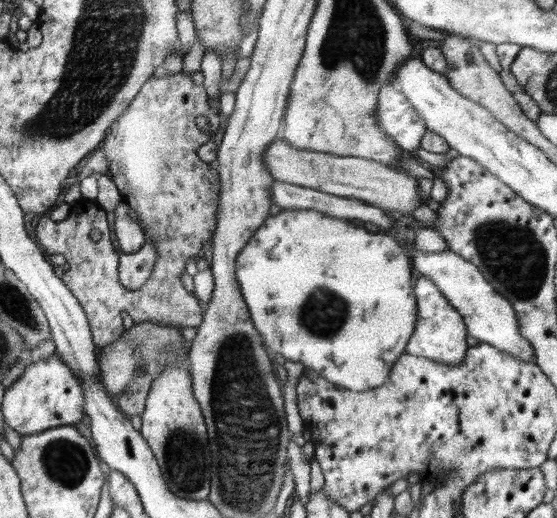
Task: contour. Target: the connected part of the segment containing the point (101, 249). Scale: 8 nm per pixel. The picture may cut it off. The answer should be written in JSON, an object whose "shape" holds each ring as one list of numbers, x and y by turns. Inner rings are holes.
{"shape":[[185,74,149,78,131,100,129,107,115,119,101,144,107,157,107,176,116,183,122,200,138,214,139,225,142,226,146,238,153,241,156,246,158,257,154,270,139,290,129,290,121,286,118,277,119,255,113,243,111,244,109,240,97,240,97,242,89,240,87,220,73,220,74,206,64,220,53,221,50,216,42,217,37,224,35,236,45,254,48,257,52,254,61,254,69,264,70,269,64,272,61,279,80,302,87,315,93,342,98,347,113,343,124,334,121,312,131,316,134,324,149,321,166,327,195,328,203,320,200,302,195,298,194,293,188,292,183,287,180,276,185,272,185,262,200,257,203,242,212,240,219,210,221,184,218,170,215,165,200,160,196,153,203,143,213,140,214,133,217,132,221,122,219,113,209,107,208,99,204,86,197,86],[198,116,206,116,213,135,197,128,195,119]]}

